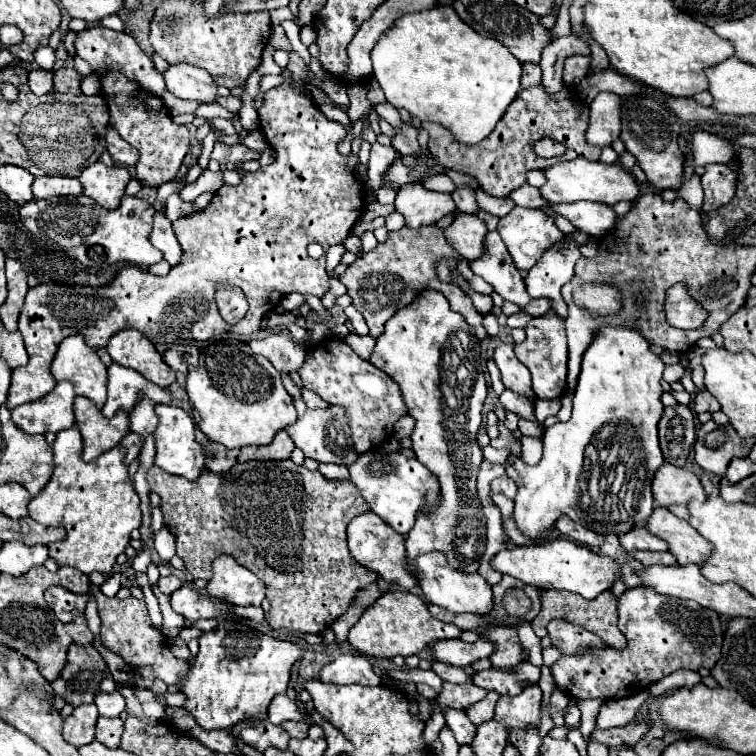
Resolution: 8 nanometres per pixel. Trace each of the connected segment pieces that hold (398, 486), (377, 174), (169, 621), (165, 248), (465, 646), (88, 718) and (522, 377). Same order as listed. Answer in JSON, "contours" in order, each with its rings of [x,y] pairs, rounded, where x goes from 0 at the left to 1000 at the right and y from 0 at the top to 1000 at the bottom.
{"contours":[[[[485,597],[475,602],[467,615],[462,615],[462,628],[480,660],[488,665],[488,673],[530,708],[538,708],[546,700],[549,684],[560,668],[575,668],[581,663],[578,634],[549,604],[538,607],[533,599]]],[[[493,189],[488,210],[488,239],[485,239],[491,250],[499,250],[509,239],[509,231],[517,224],[520,213],[525,213],[525,200],[520,194]]],[[[208,774],[200,776],[205,790],[210,792],[210,803],[213,803],[213,813],[216,813],[216,840],[224,845],[231,845],[237,840],[237,835],[245,829],[245,816],[239,816],[237,811],[231,811],[224,800],[224,787],[213,784]]],[[[205,282],[202,290],[202,308],[197,313],[202,319],[202,324],[208,329],[216,332],[216,340],[226,348],[226,351],[237,351],[239,345],[239,321],[234,319],[226,292],[216,284],[216,282]]],[[[639,843],[628,851],[615,851],[610,845],[589,845],[589,848],[578,848],[573,853],[573,869],[583,877],[615,882],[615,880],[628,877],[631,872],[649,869],[649,864],[655,864],[655,858],[657,858],[657,853]]],[[[126,930],[99,935],[99,940],[86,951],[86,959],[83,959],[86,978],[99,988],[110,988],[110,985],[126,980],[128,948],[131,946],[128,946]]],[[[663,454],[657,462],[655,462],[655,470],[652,470],[663,496],[665,496],[665,507],[671,515],[681,517],[681,520],[689,520],[694,525],[700,525],[702,530],[708,528],[708,520],[702,515],[702,493],[700,488],[681,472],[679,467],[679,456],[676,454]]]]}

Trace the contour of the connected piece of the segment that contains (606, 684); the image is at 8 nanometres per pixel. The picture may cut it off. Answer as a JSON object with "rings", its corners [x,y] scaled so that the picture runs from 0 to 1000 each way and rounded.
{"rings":[[[858,776],[829,779],[819,790],[819,832],[827,837],[827,843],[832,848],[827,858],[800,856],[795,861],[782,861],[779,866],[771,866],[771,869],[745,869],[729,882],[731,898],[737,901],[737,909],[745,917],[750,917],[753,922],[763,922],[763,925],[792,922],[798,927],[832,922],[837,917],[848,917],[853,909],[888,893],[890,888],[898,888],[898,885],[925,888],[927,882],[943,885],[954,869],[954,853],[959,845],[951,811],[946,811],[943,806],[933,806],[933,803],[922,800],[919,795],[877,790]]]}

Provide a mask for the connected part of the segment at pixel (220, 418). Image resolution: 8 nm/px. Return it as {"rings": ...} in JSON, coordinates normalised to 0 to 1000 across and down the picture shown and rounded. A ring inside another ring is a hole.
{"rings":[[[292,448],[276,454],[258,485],[247,493],[247,522],[261,565],[276,583],[292,586],[300,594],[324,589],[353,589],[369,567],[393,554],[385,522],[372,507],[372,493],[353,478],[337,470],[327,454],[313,448]]]}

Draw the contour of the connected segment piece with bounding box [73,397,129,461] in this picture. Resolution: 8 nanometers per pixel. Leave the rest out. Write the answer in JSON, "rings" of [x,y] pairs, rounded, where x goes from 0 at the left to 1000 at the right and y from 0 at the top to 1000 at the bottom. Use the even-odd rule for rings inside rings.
{"rings":[[[102,525],[99,528],[99,560],[110,575],[110,607],[123,610],[134,599],[149,594],[157,589],[157,583],[168,575],[171,570],[171,546],[157,544],[149,552],[134,549],[134,541],[115,528],[115,525]]]}

